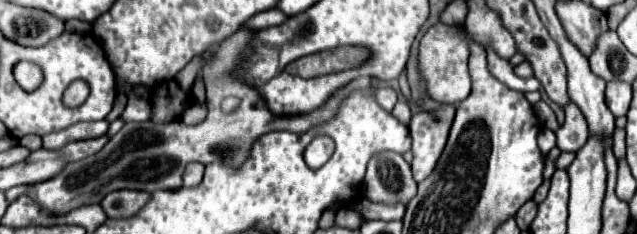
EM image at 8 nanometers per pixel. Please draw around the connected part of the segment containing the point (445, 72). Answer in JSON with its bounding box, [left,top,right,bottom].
[420,23,470,103]

